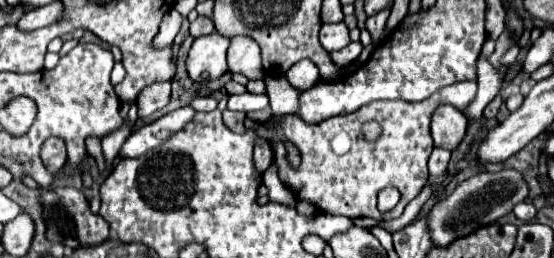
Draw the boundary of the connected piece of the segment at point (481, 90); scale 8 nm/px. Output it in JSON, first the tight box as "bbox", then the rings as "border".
{"bbox":[464,56,504,118],"border":[[[480,56],[478,60],[478,94],[474,98],[474,104],[470,104],[464,114],[468,118],[480,118],[484,108],[492,102],[492,98],[498,94],[500,90],[500,84],[502,84],[504,76],[486,60]]]}

